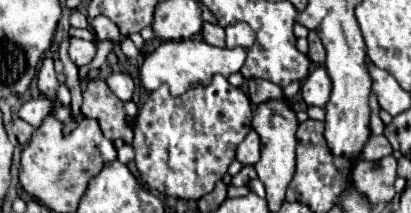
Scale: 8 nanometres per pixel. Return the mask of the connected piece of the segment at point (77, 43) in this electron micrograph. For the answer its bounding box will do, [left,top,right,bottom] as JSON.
[69,38,95,68]

